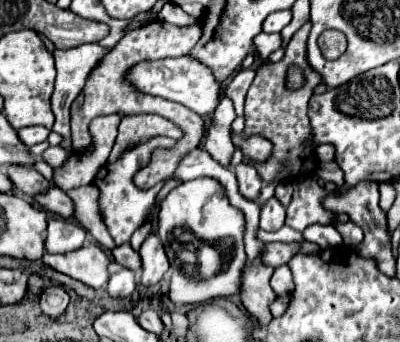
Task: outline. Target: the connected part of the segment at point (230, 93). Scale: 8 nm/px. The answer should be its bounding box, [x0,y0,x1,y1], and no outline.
[224,68,254,116]

